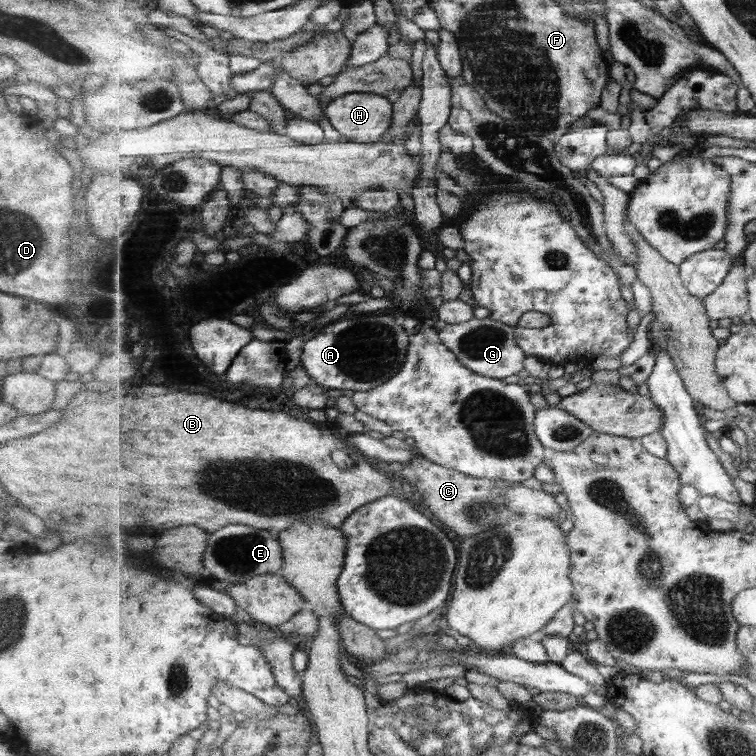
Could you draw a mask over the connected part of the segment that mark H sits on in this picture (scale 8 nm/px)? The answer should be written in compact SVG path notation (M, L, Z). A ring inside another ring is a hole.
M353 92L332 100L325 107L330 124L347 140L371 143L385 139L394 124L394 102L380 94Z

